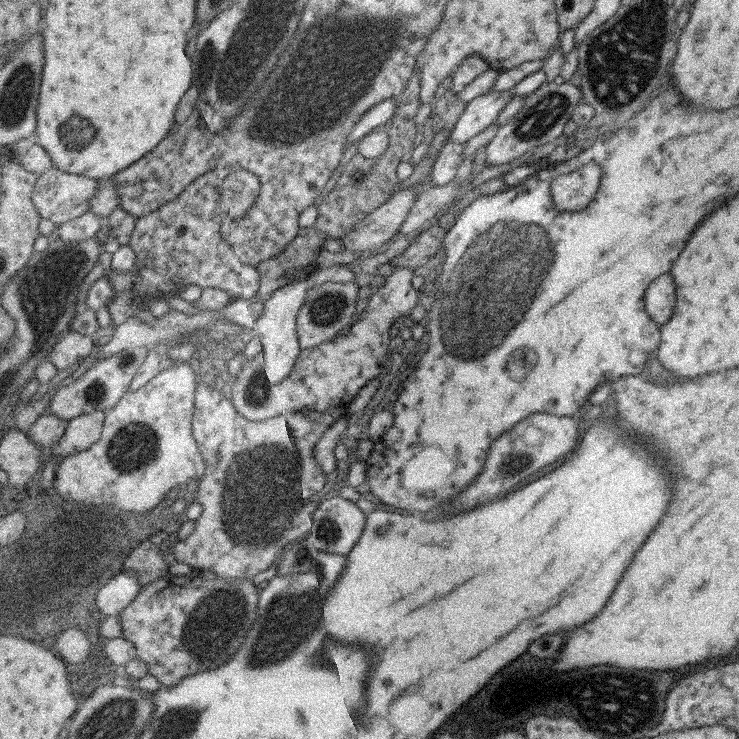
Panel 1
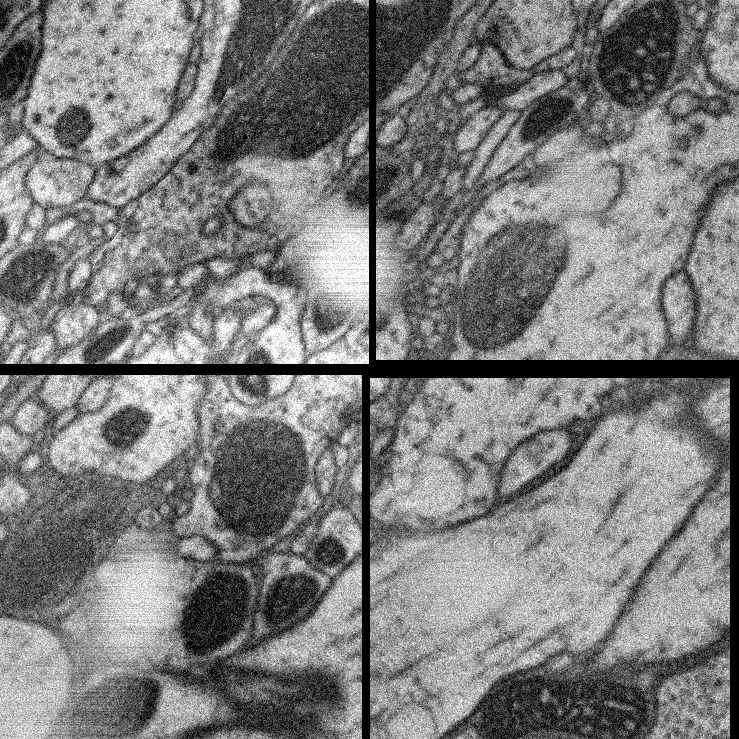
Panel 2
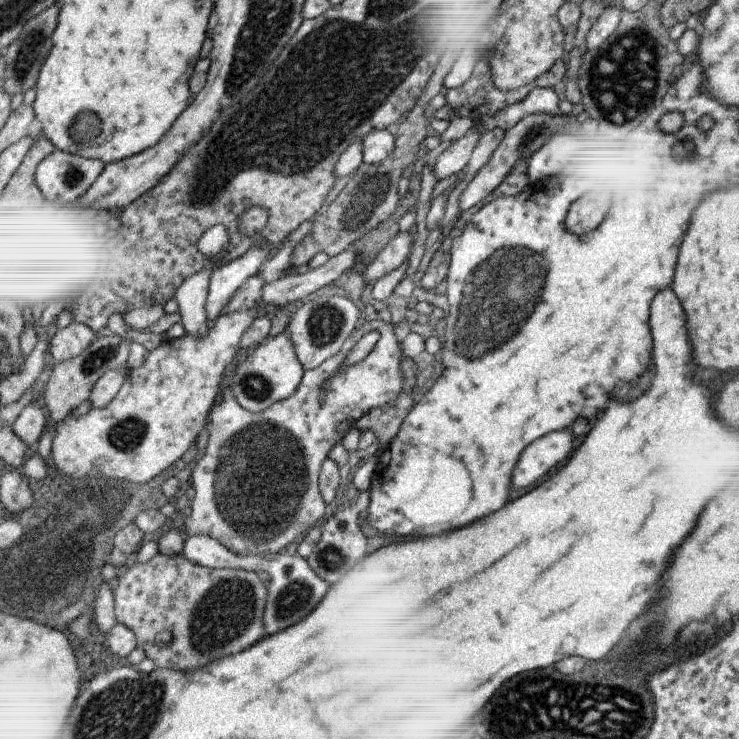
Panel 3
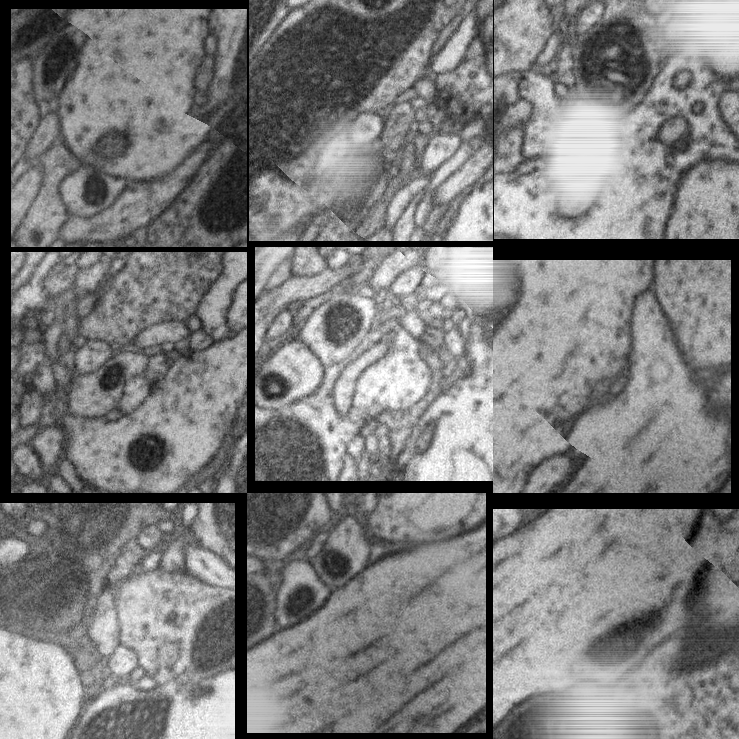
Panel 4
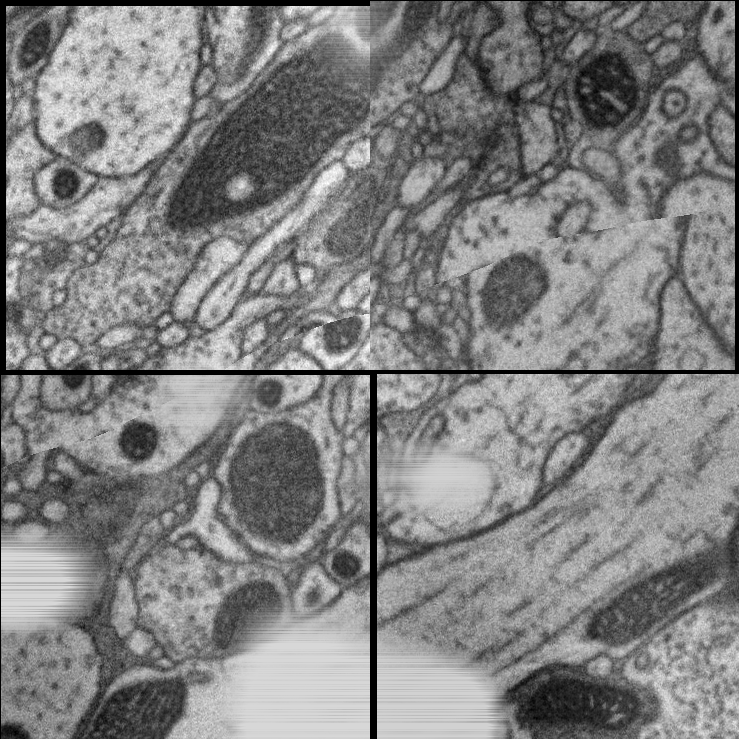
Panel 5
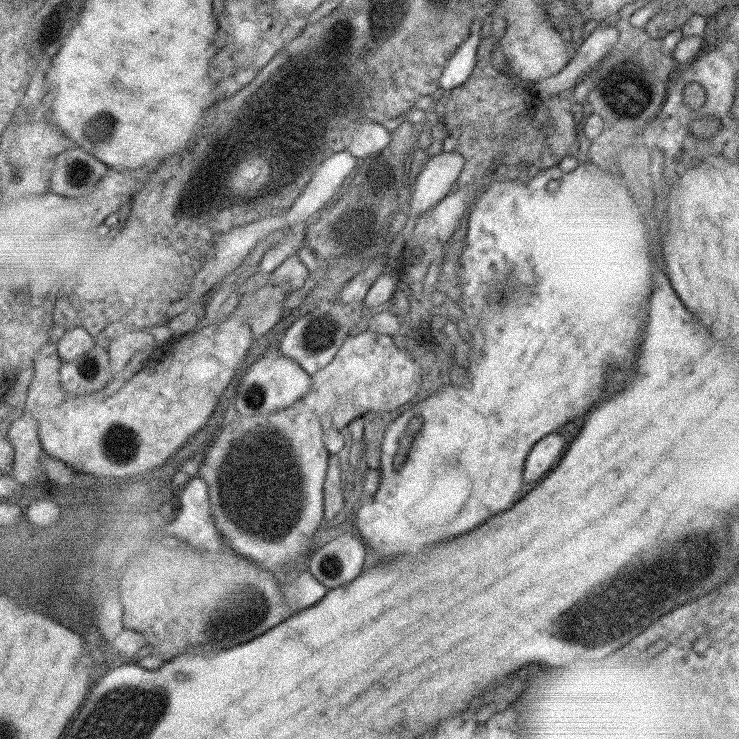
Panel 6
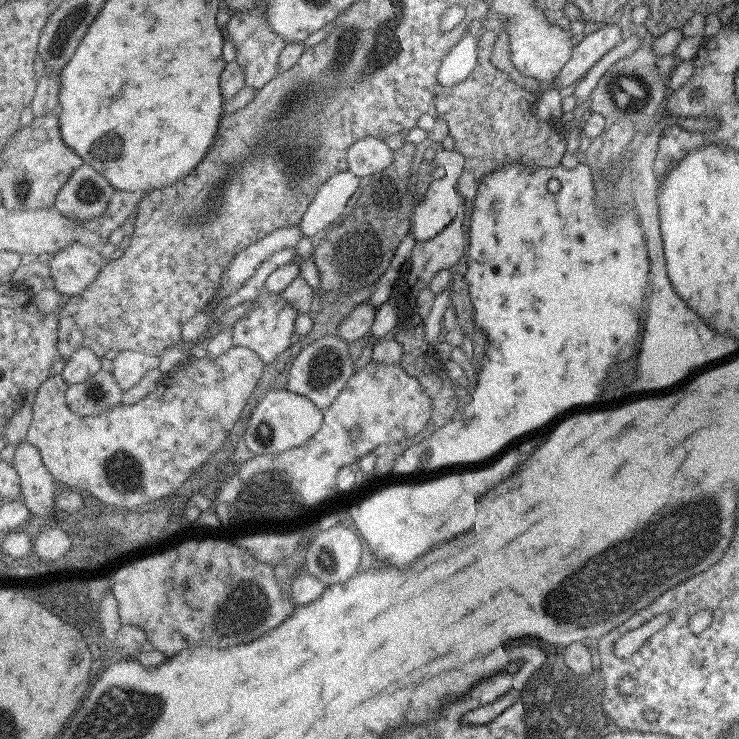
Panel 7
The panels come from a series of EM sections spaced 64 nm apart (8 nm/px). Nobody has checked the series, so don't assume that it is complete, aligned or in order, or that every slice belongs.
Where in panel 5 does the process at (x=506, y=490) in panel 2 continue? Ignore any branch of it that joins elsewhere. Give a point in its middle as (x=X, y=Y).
(x=571, y=450)

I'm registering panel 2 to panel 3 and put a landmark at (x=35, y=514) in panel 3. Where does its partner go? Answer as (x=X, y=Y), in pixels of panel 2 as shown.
(x=33, y=511)

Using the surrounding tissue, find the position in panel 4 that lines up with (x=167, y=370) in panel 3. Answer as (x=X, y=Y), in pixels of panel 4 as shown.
(x=188, y=384)

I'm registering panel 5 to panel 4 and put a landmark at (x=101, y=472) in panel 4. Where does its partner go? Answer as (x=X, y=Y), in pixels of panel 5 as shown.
(x=95, y=458)

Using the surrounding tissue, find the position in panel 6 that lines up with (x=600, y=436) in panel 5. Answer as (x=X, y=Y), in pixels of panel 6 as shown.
(x=578, y=437)

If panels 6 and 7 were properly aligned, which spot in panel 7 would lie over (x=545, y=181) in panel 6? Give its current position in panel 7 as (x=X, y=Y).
(x=546, y=180)

